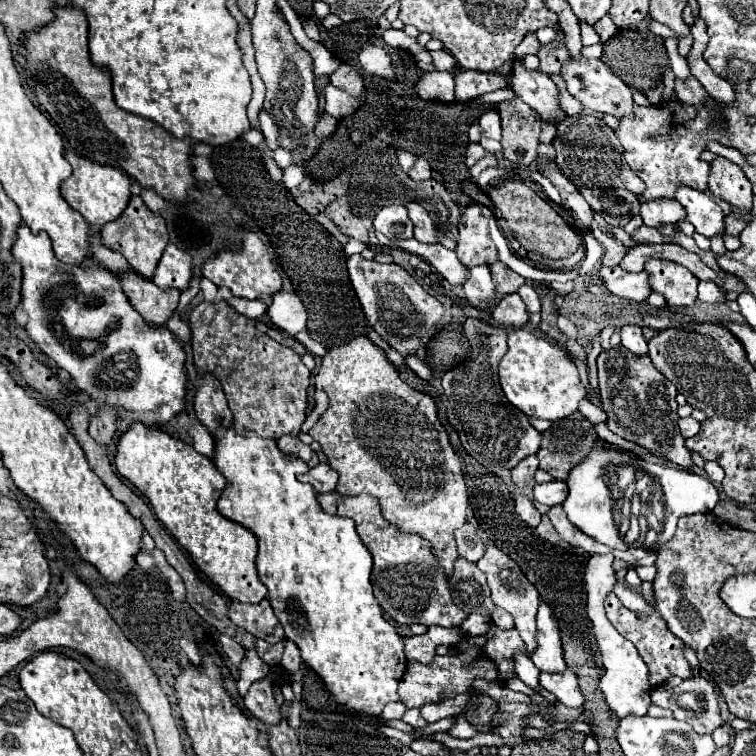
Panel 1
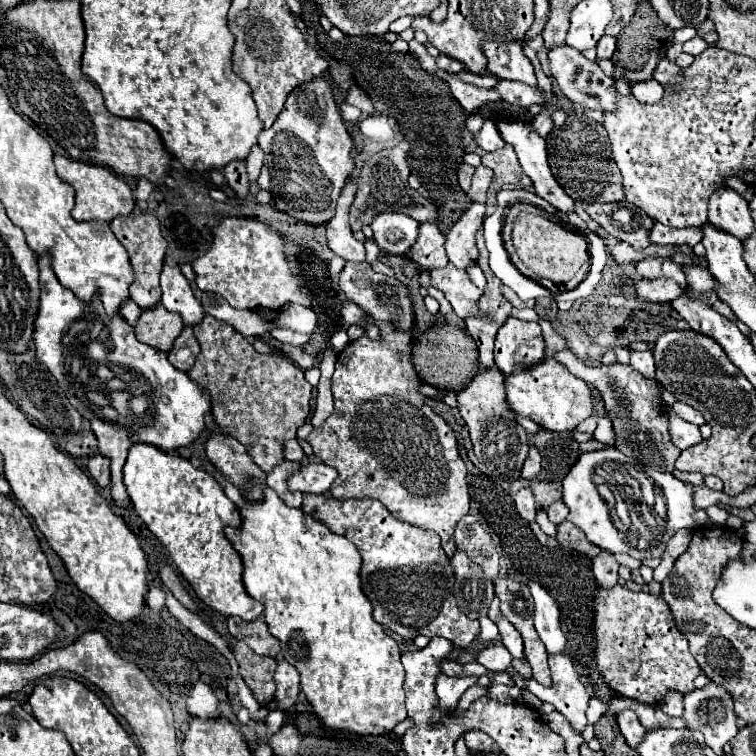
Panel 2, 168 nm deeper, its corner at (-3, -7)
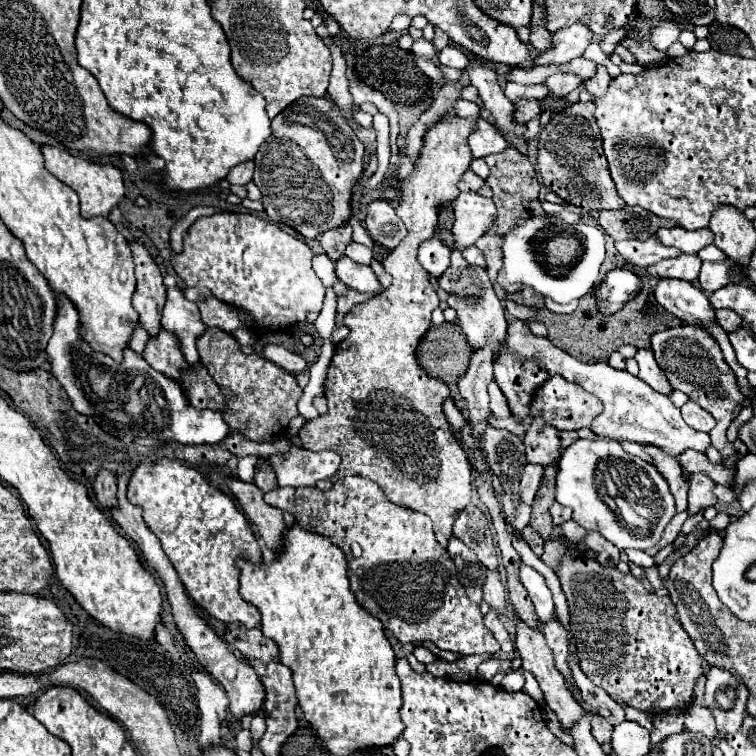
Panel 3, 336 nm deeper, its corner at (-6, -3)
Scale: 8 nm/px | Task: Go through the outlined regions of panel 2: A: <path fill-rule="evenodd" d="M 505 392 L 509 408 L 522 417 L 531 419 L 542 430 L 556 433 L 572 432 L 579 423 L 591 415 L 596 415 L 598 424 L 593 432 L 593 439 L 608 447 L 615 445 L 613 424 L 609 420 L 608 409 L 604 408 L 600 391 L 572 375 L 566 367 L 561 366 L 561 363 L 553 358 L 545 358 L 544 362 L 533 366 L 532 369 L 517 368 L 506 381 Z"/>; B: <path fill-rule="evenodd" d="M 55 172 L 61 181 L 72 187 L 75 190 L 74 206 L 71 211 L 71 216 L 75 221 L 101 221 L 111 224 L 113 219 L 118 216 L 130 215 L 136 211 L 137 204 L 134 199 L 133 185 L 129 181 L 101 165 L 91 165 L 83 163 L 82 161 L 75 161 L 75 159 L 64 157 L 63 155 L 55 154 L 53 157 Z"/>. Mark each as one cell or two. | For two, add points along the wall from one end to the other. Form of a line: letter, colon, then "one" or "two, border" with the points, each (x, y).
A: two, border (590, 386), (591, 400), (594, 414)
B: one

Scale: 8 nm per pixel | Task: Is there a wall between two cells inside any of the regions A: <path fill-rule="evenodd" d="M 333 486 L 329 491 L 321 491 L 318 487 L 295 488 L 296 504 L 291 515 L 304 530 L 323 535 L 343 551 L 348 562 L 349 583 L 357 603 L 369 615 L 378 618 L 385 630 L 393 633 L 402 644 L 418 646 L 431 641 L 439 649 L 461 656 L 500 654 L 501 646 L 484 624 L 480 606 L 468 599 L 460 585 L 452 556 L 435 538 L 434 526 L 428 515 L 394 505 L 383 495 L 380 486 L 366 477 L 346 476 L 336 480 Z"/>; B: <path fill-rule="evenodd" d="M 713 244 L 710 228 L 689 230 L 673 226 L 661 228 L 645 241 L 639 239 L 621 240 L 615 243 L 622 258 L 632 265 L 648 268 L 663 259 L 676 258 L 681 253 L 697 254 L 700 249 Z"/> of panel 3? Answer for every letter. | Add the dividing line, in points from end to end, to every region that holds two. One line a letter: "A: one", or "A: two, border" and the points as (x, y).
A: one
B: two, border (655, 235), (664, 244), (674, 246), (681, 252)

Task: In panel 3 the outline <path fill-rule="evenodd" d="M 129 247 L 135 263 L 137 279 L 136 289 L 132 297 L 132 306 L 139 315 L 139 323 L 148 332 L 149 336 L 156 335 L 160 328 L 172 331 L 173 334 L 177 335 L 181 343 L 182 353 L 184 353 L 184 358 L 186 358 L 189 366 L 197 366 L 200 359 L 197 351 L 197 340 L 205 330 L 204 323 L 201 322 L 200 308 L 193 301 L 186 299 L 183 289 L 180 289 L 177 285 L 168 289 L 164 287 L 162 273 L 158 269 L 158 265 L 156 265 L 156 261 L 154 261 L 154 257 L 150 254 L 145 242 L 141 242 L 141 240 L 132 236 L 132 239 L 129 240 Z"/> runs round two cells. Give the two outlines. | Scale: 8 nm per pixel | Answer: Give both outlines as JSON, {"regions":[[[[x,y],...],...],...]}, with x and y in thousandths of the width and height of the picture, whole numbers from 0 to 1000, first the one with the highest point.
{"regions":[[[[175,312],[171,327],[179,348],[181,369],[175,405],[184,417],[184,427],[197,444],[202,444],[213,434],[213,417],[221,394],[221,381],[217,380],[214,361],[193,321]]],[[[234,377],[221,382],[213,434],[234,443],[247,480],[250,484],[261,484],[265,475],[261,450],[271,437],[271,431],[266,426],[265,407],[255,398],[246,396],[242,382]]]]}

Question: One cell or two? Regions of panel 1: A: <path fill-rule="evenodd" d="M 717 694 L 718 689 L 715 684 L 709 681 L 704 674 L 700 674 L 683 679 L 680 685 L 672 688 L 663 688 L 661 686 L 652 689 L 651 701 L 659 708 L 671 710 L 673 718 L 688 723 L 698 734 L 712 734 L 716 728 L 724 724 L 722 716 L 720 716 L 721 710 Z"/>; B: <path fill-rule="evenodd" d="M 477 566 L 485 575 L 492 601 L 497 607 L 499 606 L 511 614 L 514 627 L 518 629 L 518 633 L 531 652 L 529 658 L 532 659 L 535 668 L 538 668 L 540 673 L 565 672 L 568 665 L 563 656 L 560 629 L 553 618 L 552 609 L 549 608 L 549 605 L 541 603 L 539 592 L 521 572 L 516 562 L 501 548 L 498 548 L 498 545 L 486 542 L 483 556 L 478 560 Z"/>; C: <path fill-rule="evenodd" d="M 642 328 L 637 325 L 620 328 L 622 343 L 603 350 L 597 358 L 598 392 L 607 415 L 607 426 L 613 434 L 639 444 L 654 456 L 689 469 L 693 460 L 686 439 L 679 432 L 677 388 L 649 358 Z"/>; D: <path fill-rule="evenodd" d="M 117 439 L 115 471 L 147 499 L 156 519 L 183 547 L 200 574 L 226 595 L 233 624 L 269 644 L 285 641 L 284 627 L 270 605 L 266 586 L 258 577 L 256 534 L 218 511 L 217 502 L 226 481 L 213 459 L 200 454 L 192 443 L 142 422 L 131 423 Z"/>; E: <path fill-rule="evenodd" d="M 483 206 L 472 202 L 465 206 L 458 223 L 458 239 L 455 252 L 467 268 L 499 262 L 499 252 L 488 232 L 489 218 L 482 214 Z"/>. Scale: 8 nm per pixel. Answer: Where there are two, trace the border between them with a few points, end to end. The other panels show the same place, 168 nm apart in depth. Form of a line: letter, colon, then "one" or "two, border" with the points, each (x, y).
A: one
B: two, border (540, 602), (535, 619), (535, 644), (531, 653)
C: two, border (621, 344), (635, 355), (647, 355)
D: two, border (267, 597), (257, 602), (230, 601)
E: one

